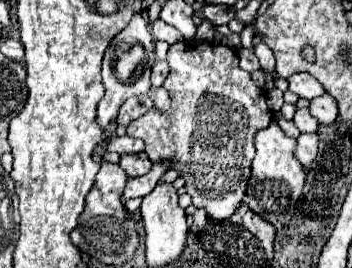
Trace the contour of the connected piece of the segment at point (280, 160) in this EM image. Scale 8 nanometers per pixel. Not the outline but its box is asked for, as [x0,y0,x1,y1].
[245,124,305,228]

